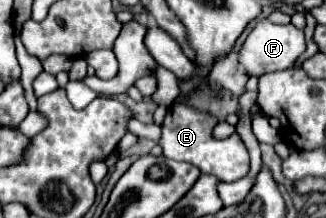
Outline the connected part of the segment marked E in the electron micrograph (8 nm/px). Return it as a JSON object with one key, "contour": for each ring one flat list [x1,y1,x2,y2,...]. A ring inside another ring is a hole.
{"contour":[[171,105,167,109,167,117,161,125,163,133,159,139,159,145,163,147,163,155,175,161,185,161,193,163,195,167,201,169,201,173,213,173,221,181,239,181,247,177,249,173,249,153,237,133,233,133,227,139,213,139,211,129,217,123,217,119,195,111,185,105]]}

